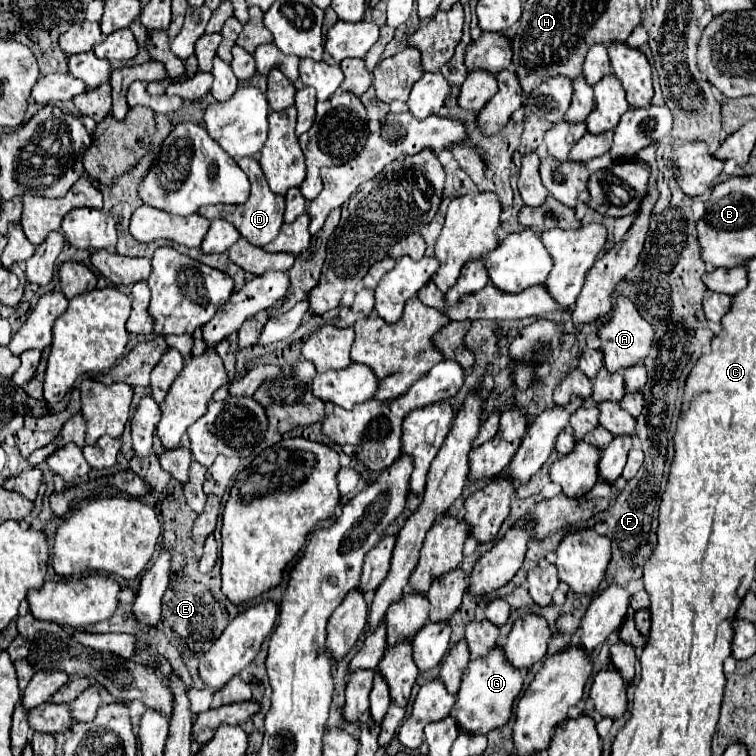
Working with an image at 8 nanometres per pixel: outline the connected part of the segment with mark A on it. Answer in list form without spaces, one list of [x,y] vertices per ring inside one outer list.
[[[619,296],[615,306],[613,306],[613,314],[611,320],[601,326],[599,330],[599,338],[603,342],[603,356],[605,356],[605,368],[609,372],[619,372],[619,370],[627,370],[631,366],[637,366],[639,362],[643,362],[643,358],[647,358],[649,350],[653,348],[653,340],[655,340],[655,330],[651,328],[649,322],[645,322],[641,318],[641,314],[637,312],[637,308],[633,306],[633,302],[625,296]]]

